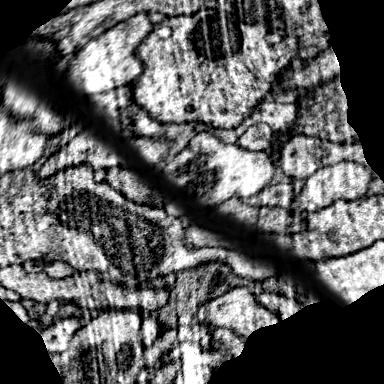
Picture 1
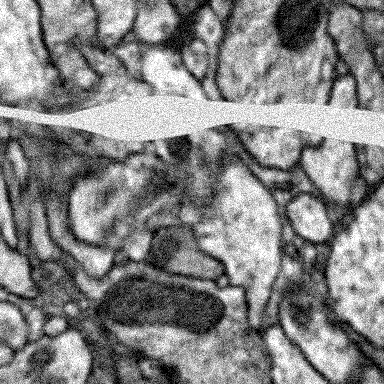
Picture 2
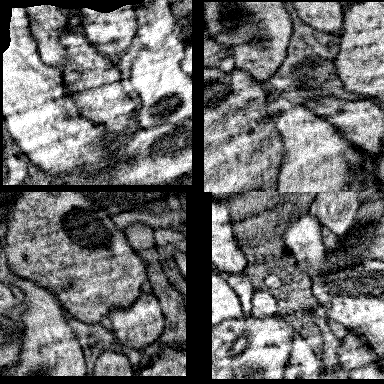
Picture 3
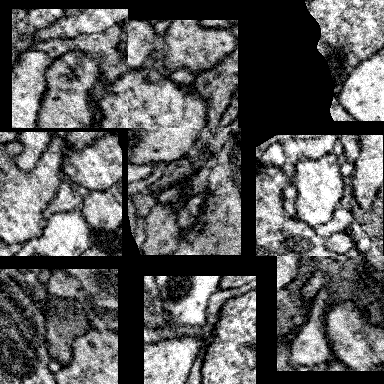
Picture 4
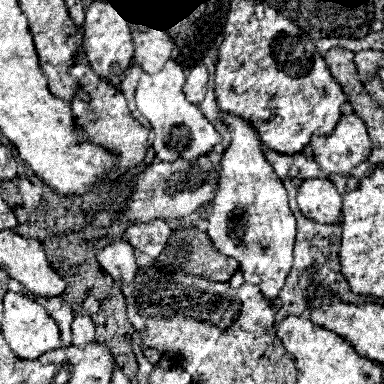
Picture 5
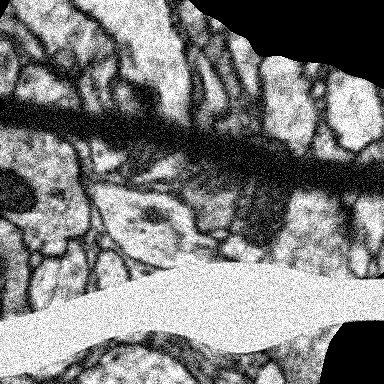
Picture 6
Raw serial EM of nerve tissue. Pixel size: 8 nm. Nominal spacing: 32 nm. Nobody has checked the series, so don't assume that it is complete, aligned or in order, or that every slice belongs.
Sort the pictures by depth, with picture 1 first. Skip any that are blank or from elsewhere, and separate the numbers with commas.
1, 2, 4, 6, 5, 3

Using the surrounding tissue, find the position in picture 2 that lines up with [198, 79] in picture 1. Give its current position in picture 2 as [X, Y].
[272, 80]

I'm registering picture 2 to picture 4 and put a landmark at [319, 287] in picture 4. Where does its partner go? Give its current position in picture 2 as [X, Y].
[47, 235]

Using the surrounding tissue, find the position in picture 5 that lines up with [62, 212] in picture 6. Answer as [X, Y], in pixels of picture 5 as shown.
[292, 115]

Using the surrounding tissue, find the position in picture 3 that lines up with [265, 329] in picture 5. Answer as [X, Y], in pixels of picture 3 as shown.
[256, 108]

